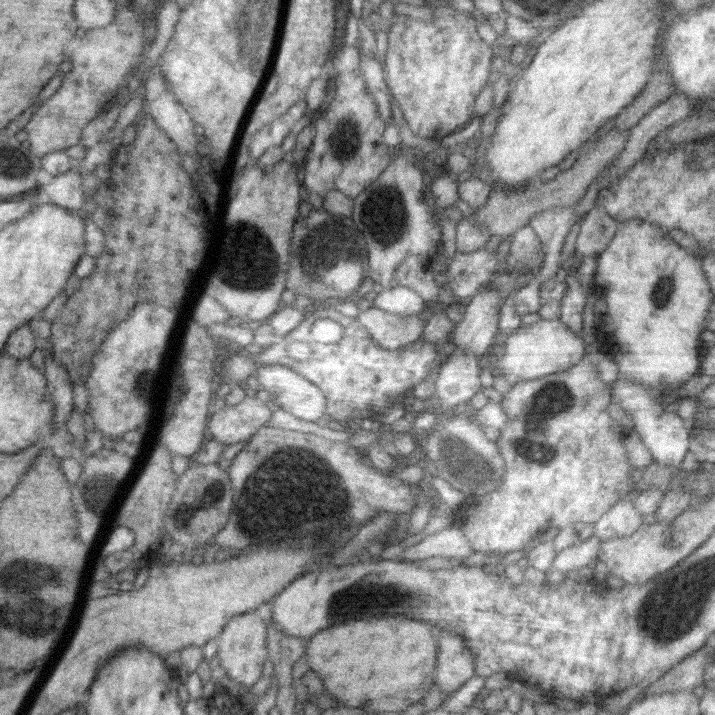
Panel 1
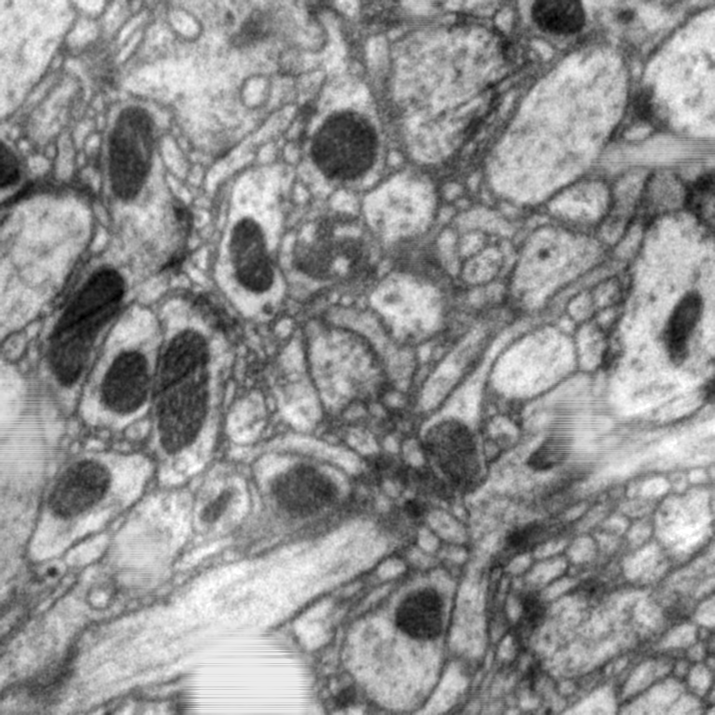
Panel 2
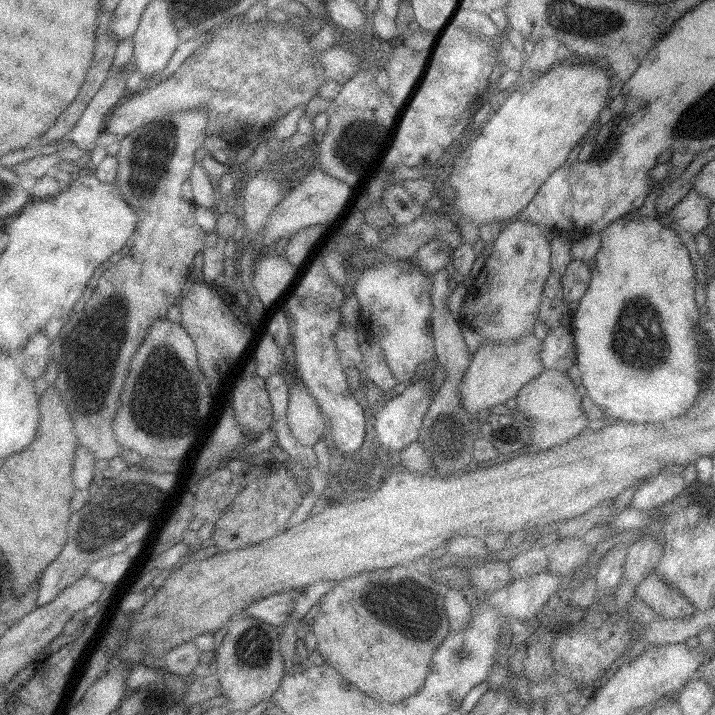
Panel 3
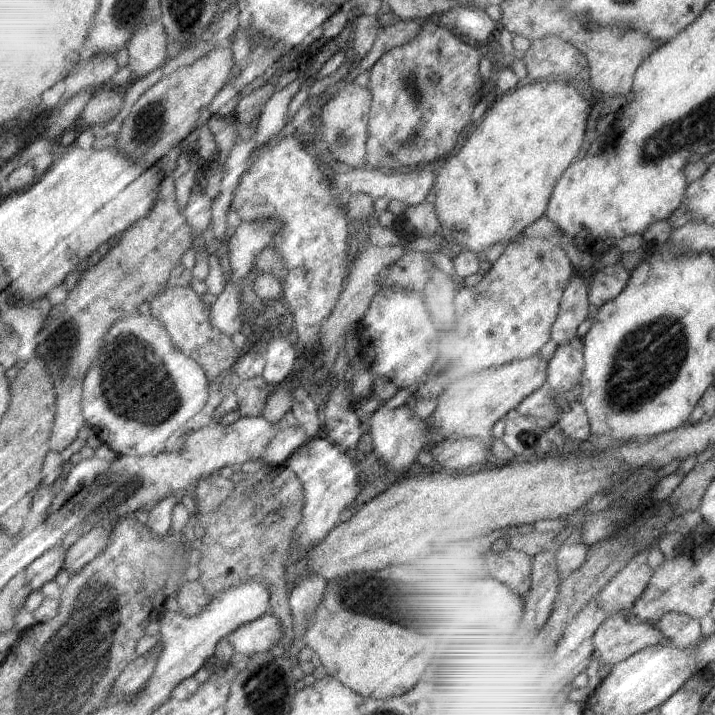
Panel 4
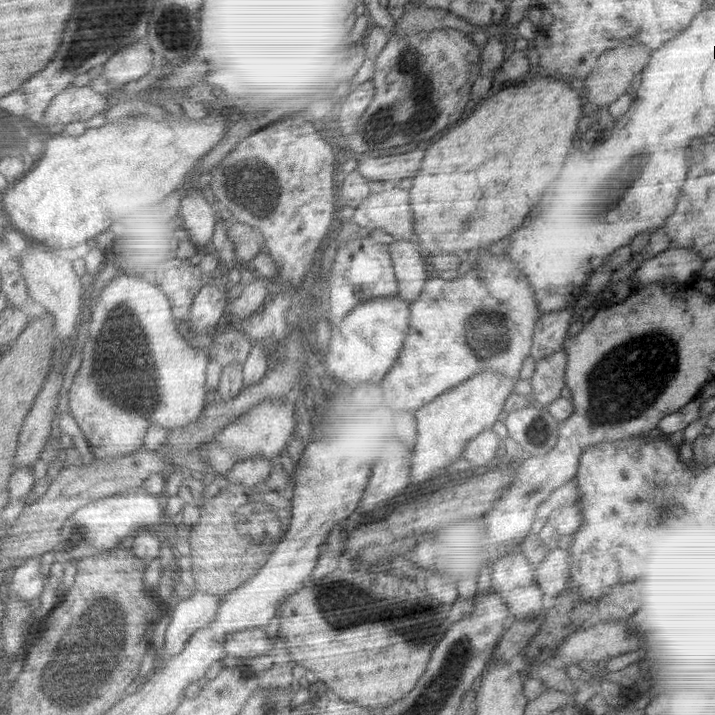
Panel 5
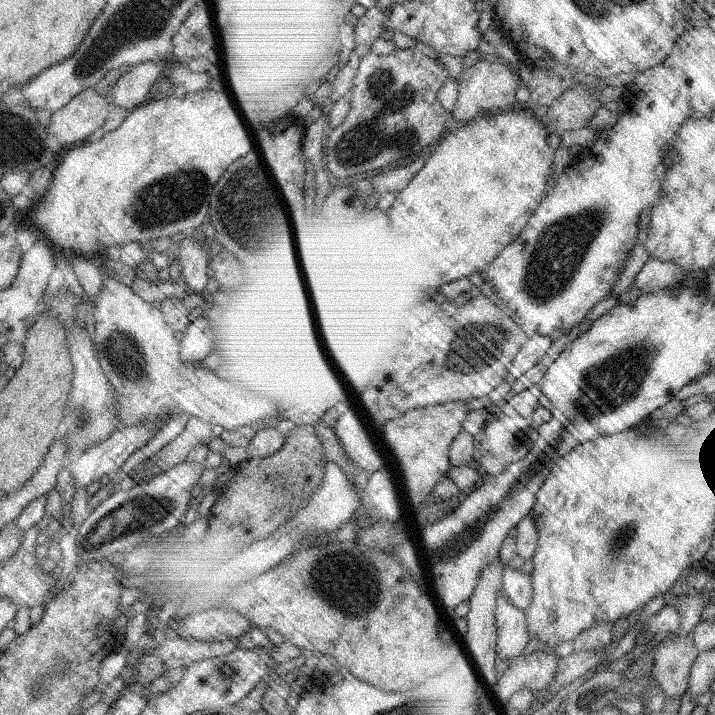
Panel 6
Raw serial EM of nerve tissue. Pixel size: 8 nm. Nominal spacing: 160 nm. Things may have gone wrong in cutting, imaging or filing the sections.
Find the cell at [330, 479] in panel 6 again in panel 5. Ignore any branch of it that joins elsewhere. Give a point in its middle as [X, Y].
[191, 613]

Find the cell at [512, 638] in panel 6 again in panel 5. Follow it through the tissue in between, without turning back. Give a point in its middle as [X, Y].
[512, 574]

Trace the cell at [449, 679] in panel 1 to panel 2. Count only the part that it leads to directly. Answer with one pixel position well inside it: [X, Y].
[528, 487]

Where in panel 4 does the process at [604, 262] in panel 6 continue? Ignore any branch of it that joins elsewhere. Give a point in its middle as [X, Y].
[704, 92]

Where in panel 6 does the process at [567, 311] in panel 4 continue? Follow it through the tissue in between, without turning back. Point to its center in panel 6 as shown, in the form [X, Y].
[532, 354]

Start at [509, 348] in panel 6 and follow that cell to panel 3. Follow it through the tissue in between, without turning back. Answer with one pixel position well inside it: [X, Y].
[504, 301]

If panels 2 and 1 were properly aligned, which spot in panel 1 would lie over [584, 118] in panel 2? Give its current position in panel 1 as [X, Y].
[576, 101]

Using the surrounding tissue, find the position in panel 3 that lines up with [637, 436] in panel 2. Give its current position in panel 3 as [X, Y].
[645, 417]

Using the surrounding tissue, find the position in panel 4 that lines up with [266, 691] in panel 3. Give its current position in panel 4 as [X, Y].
[280, 713]

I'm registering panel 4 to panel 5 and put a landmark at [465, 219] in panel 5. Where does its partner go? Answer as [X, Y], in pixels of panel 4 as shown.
[480, 227]

